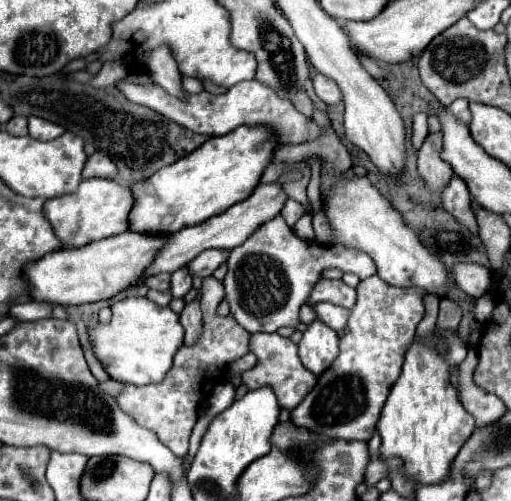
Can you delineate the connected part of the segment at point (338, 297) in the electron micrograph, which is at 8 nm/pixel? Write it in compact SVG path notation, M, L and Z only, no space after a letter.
M321 278L315 284L307 304L317 304L317 302L331 302L331 304L337 304L337 306L343 306L343 308L353 308L355 302L357 302L357 292L355 292L355 288L347 286L341 280Z

